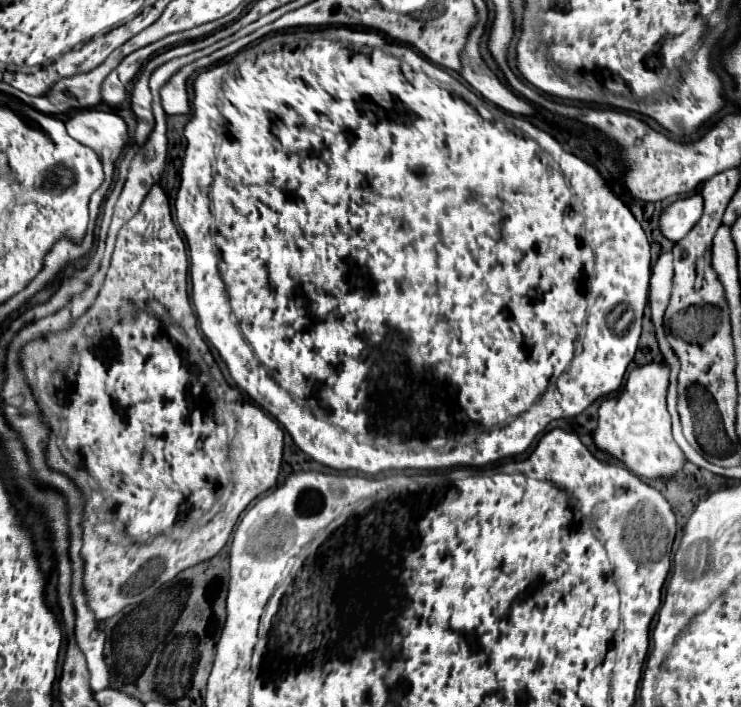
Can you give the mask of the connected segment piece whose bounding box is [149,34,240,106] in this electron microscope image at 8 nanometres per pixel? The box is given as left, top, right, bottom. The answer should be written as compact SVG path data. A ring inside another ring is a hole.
M233 34L207 48L199 50L199 52L195 52L195 54L189 54L189 56L183 56L183 58L175 58L175 60L171 60L171 62L159 66L159 68L155 70L155 74L151 76L151 82L149 82L149 86L151 86L151 94L153 94L153 106L161 106L159 90L163 88L163 84L165 84L175 72L179 72L183 66L187 66L187 64L191 64L191 62L195 62L195 60L199 60L199 58L203 58L203 56L209 56L211 52L227 46L237 39L240 38L235 38L235 34Z

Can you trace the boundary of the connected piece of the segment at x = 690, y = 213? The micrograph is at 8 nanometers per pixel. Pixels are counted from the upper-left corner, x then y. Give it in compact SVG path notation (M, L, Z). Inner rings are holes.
M699 194L681 198L671 206L663 208L659 216L659 230L667 240L677 242L691 230L691 226L695 226L701 214L703 214L703 198Z

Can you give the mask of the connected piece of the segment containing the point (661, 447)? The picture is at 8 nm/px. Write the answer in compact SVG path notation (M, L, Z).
M647 364L633 368L627 376L625 388L605 398L599 406L599 426L595 430L595 444L609 452L615 460L625 464L633 474L657 478L673 478L683 468L683 452L675 446L671 436L671 418L665 406L669 368L663 364Z

